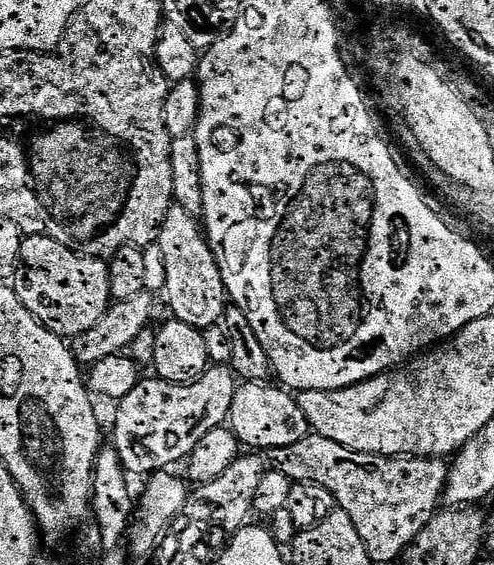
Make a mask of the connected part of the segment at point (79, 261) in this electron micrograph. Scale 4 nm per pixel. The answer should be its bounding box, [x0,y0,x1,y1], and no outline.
[16,235,112,341]

